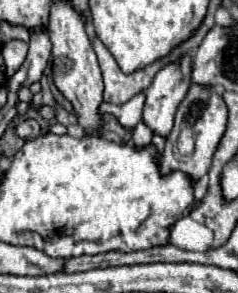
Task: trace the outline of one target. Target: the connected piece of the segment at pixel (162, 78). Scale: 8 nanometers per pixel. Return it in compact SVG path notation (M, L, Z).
M185 54L177 62L163 66L155 74L151 86L147 88L147 100L143 110L143 120L147 122L147 126L151 126L155 134L167 136L171 132L171 122L175 120L175 106L179 106L179 102L183 100L183 94L187 94L187 86L191 86L191 56L189 54Z

